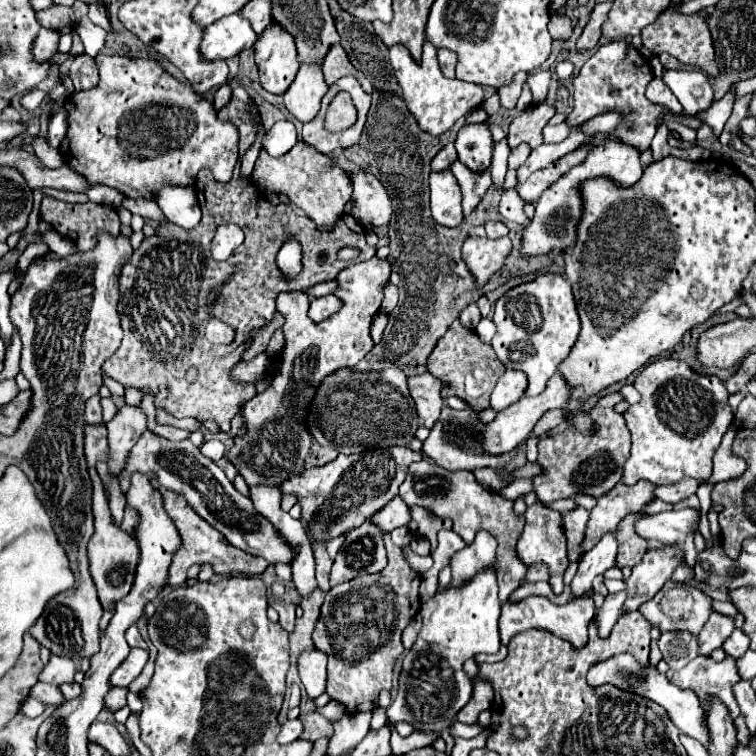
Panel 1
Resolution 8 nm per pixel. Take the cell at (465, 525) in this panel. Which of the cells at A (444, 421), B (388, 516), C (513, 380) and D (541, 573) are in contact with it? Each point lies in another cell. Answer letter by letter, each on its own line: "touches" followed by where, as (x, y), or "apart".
A: touches (447, 468)
B: touches (404, 500)
C: apart
D: touches (525, 574)

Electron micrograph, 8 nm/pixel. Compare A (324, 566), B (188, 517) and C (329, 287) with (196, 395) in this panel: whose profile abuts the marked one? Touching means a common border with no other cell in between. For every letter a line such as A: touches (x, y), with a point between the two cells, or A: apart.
A: apart
B: apart
C: touches (318, 283)

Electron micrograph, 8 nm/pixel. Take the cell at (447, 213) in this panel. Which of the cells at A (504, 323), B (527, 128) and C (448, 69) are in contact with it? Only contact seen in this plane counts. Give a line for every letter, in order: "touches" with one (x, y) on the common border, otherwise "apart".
A: apart
B: apart
C: apart

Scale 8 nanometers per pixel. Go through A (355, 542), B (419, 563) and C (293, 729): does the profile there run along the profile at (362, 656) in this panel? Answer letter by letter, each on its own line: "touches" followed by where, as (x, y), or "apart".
A: touches (368, 573)
B: touches (408, 563)
C: apart

